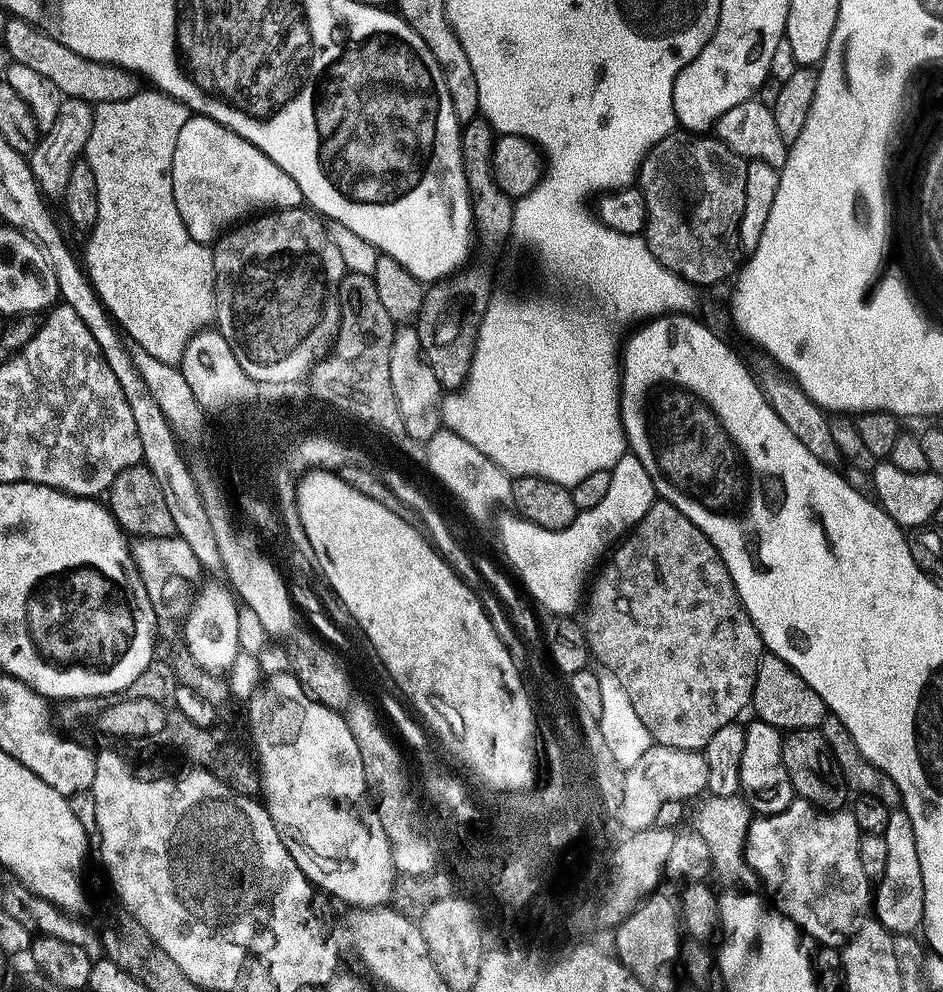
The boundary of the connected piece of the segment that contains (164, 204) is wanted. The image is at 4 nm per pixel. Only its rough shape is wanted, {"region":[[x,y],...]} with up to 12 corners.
{"region":[[179,99],[95,107],[102,305],[181,365],[216,320],[215,253],[174,199]]}

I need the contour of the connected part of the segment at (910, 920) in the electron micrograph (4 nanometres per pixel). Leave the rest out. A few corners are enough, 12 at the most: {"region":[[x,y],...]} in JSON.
{"region":[[891,813],[886,876],[874,912],[894,935],[913,935],[925,886],[911,820]]}

